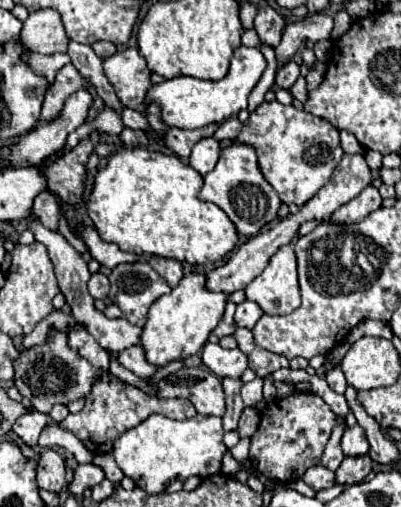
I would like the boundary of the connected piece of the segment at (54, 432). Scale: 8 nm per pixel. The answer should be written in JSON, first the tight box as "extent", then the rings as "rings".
{"extent":[38,425,94,463],"rings":[[[52,425],[52,427],[46,427],[42,433],[40,433],[40,439],[38,439],[38,445],[40,447],[64,447],[68,449],[78,463],[90,463],[94,459],[94,455],[70,433],[70,431],[64,431],[60,429],[58,425]]]}

